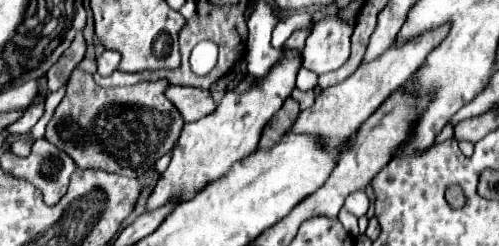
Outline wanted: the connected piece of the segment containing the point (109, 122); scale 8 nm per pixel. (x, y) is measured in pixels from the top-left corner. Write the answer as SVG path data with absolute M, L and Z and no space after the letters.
M78 34L46 74L50 92L68 82L66 96L56 106L56 112L46 126L46 140L72 156L78 168L100 168L104 172L138 178L150 170L158 158L172 150L184 126L180 112L164 96L168 82L158 80L126 88L102 88L92 80L92 74L74 70L84 58L84 52L86 44L82 34Z

